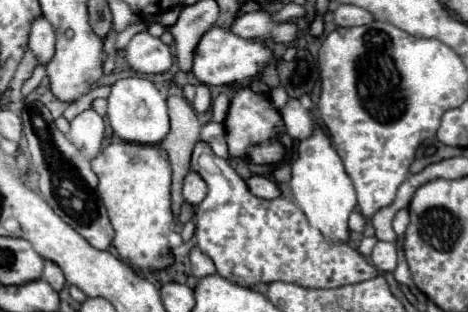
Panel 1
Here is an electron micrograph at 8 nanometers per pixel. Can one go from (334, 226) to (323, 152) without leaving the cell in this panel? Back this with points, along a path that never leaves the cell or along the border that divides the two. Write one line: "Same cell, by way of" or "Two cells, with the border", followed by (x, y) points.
Same cell, by way of (324, 189)

